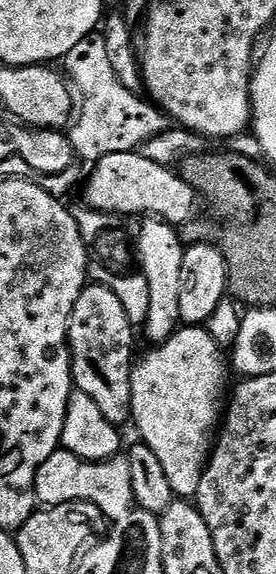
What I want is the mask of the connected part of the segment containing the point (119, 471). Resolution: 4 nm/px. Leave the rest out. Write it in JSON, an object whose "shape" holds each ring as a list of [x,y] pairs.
{"shape":[[[59,447],[39,467],[35,475],[35,491],[42,506],[52,507],[72,501],[85,501],[100,516],[102,513],[109,517],[110,522],[123,519],[135,508],[131,489],[131,467],[128,456],[125,455],[112,457],[110,461],[84,461],[79,459],[79,455],[71,455],[71,451]]]}

